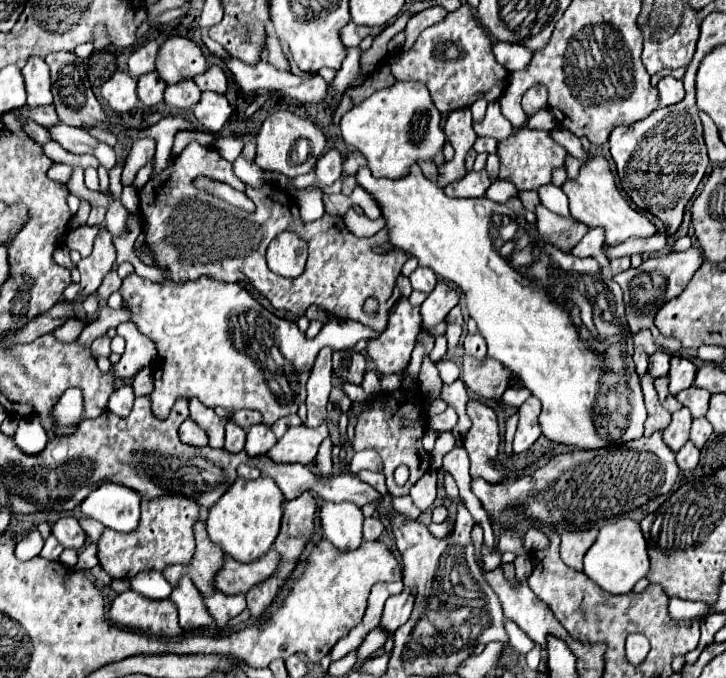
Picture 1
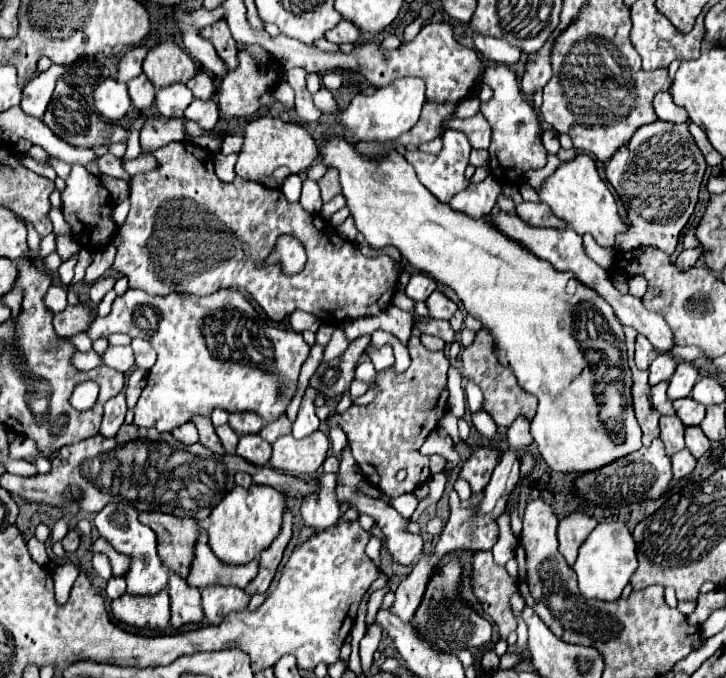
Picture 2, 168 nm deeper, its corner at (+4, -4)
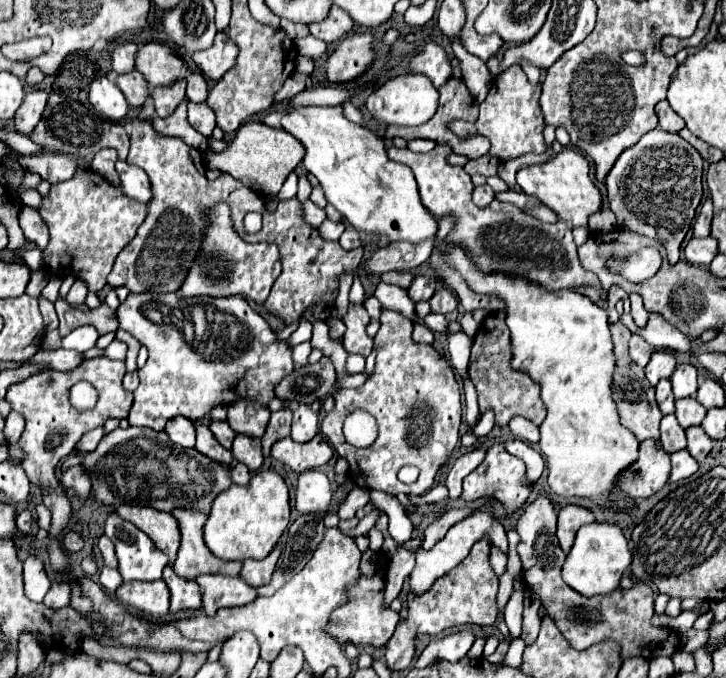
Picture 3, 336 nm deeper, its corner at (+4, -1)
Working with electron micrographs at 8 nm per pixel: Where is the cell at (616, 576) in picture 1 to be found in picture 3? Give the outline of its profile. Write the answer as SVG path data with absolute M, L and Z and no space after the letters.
M592 522L578 530L576 542L566 556L562 578L568 586L572 586L576 592L584 596L606 596L614 592L620 586L620 578L624 570L630 566L632 554L628 550L628 542L620 530L618 524L600 524Z

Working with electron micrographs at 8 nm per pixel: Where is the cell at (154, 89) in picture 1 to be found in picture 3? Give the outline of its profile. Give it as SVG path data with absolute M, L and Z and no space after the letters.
M132 70L128 74L118 76L116 82L118 82L120 90L124 92L124 96L126 96L126 100L128 100L130 106L140 108L146 102L148 94L150 94L148 92L148 82L144 80L144 76L138 70Z

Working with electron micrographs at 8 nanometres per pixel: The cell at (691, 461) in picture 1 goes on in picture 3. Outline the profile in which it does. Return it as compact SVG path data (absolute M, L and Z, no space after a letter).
M680 450L672 454L672 474L670 474L672 482L692 476L696 470L698 470L698 462L690 456L688 450Z

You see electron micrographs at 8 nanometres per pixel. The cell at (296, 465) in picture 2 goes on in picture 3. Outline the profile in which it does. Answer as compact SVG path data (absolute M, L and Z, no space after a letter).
M316 434L310 442L294 442L292 438L278 440L272 446L270 458L290 466L294 472L306 472L324 466L332 458L334 450L322 434Z

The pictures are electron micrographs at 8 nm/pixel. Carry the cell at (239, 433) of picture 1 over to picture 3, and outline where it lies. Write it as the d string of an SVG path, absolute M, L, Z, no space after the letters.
M224 420L224 422L210 422L208 426L210 426L210 430L214 432L216 440L218 440L224 448L232 448L232 440L234 440L236 432L230 428L230 424L228 424L226 420Z

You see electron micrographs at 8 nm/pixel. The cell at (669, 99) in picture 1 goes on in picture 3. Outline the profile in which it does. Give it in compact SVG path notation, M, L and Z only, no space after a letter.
M660 100L656 104L656 114L658 114L658 126L666 132L680 132L686 126L686 122L670 108L668 100Z

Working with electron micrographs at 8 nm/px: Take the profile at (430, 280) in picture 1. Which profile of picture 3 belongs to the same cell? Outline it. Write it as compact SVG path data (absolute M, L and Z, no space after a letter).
M416 276L414 282L408 288L408 296L418 302L418 300L430 300L432 294L436 292L436 280L428 276Z

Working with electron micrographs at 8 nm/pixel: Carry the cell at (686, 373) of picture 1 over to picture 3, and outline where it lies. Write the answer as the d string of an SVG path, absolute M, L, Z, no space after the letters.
M680 364L676 366L670 382L672 382L672 392L674 398L688 398L694 396L696 392L696 368L692 364Z

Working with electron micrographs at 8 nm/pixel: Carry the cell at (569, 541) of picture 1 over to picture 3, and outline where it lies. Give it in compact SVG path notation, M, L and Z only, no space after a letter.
M570 504L558 512L558 540L560 540L560 548L564 550L564 554L570 552L578 528L584 524L590 524L592 520L594 520L594 514L584 506Z

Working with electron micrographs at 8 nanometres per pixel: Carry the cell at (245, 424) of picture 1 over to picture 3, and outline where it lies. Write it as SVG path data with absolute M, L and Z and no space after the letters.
M234 402L228 406L228 424L238 434L262 436L268 426L270 410L264 410L258 402Z

